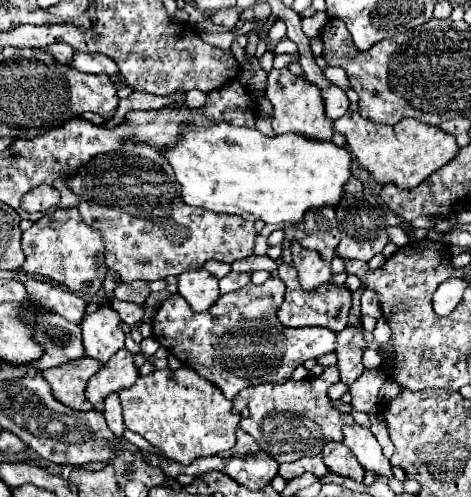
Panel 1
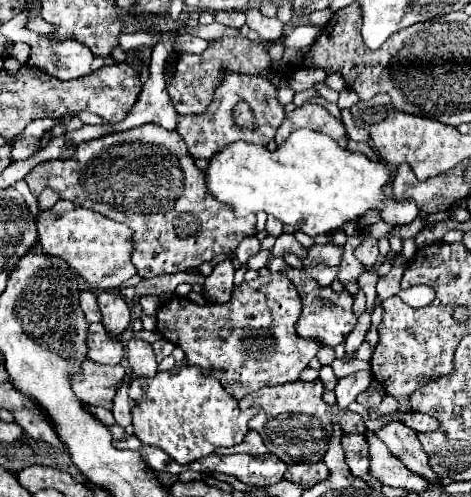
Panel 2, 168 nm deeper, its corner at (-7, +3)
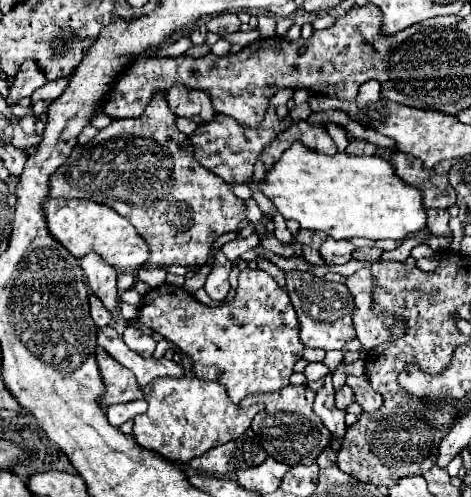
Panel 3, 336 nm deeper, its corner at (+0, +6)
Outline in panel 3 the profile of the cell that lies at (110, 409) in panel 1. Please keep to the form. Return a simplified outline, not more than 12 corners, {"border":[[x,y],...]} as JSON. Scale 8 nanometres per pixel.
{"border":[[144,400],[112,404],[106,416],[112,426],[120,426],[142,414]]}

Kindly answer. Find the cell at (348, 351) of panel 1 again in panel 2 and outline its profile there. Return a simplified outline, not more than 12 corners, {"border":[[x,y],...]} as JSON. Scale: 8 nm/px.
{"border":[[371,371],[341,377],[337,407],[347,407],[371,385]]}

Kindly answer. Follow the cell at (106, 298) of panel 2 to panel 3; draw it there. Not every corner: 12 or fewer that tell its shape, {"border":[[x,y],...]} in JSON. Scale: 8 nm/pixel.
{"border":[[98,254],[80,260],[90,290],[106,310],[118,306],[116,270]]}

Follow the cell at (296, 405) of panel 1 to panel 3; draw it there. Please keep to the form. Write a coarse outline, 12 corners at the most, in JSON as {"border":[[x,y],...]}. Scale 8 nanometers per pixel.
{"border":[[308,384],[260,394],[252,430],[274,460],[316,462],[330,434]]}

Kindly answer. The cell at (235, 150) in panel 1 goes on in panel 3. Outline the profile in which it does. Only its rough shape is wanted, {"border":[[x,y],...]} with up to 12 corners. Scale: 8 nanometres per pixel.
{"border":[[294,142],[256,190],[284,220],[402,240],[420,190],[380,156]]}

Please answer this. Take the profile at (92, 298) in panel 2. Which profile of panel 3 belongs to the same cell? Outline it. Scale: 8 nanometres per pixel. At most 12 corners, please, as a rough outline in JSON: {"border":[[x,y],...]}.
{"border":[[90,294],[90,314],[96,326],[108,326],[112,314]]}

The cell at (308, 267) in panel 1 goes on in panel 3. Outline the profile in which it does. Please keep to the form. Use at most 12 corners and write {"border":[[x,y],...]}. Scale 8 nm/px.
{"border":[[326,238],[320,256],[328,266],[352,258],[350,240]]}

